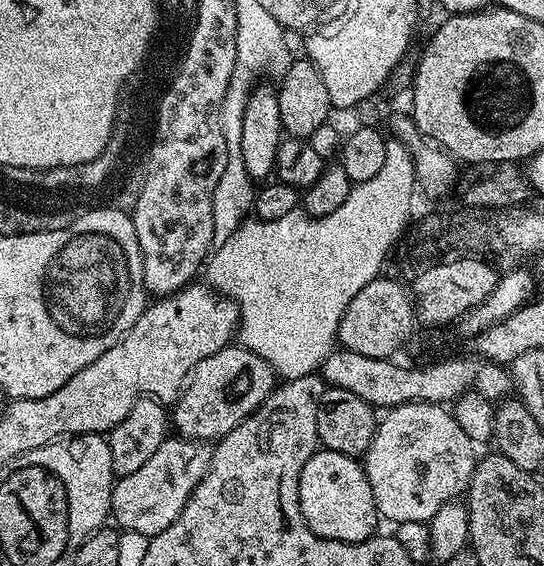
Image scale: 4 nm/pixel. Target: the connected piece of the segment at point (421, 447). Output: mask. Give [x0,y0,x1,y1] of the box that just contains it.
[362,403,477,525]

